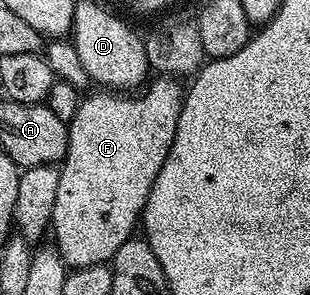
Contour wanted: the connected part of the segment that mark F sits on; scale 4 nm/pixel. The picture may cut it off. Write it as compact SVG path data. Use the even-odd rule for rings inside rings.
M164 74L158 75L153 79L150 79L144 87L134 91L132 94L126 94L121 90L90 91L88 95L80 101L78 109L75 110L73 120L68 121L69 141L67 142L63 163L59 168L59 190L55 194L55 210L53 211L51 236L57 239L54 240L55 247L61 251L61 256L70 269L86 268L92 264L109 264L113 256L119 250L119 246L123 246L123 242L127 242L134 235L133 227L135 227L136 224L138 227L139 221L142 219L145 211L145 203L151 194L151 186L155 182L155 178L159 174L159 170L163 166L163 162L167 158L167 154L173 145L175 130L179 122L179 114L181 113L181 101L183 99L183 84L180 79Z

